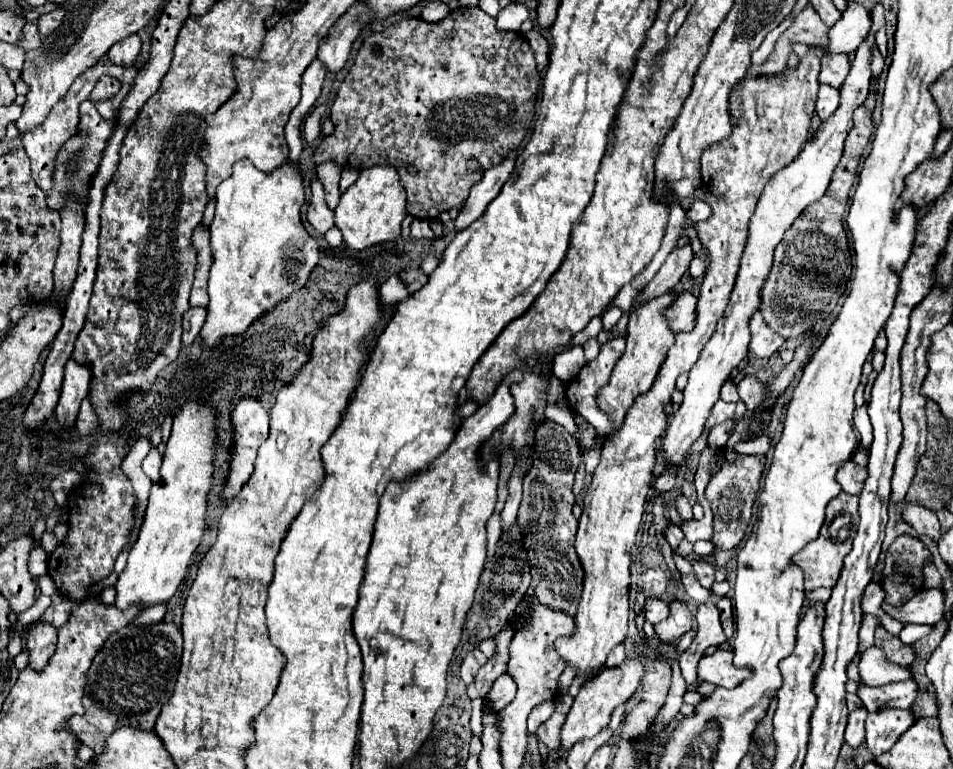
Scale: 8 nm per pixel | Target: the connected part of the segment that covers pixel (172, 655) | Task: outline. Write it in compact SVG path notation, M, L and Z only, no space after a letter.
M171 621L151 623L145 629L123 627L111 635L95 655L87 675L85 695L91 695L89 711L83 717L69 719L69 727L81 743L91 747L95 753L103 753L107 737L123 725L151 731L161 707L167 703L177 683L181 651L181 629Z

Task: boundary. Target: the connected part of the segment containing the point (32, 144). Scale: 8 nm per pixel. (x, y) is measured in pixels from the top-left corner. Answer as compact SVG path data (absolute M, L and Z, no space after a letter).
M107 55L101 57L101 61L99 61L97 65L89 67L89 71L85 71L83 75L79 75L79 79L75 79L73 87L71 87L71 89L67 91L67 95L65 95L65 97L63 97L63 99L51 109L51 113L47 115L47 119L45 119L39 127L35 127L35 129L27 131L25 135L21 135L21 139L23 139L23 147L25 147L25 151L27 151L29 159L31 159L31 177L33 177L33 181L35 181L43 191L47 191L47 187L51 187L51 169L53 169L55 155L59 153L59 147L61 147L71 135L75 135L75 127L77 127L77 123L79 123L79 105L81 105L83 101L89 99L89 95L91 95L93 87L97 85L99 77L103 77L103 75L111 75L111 77L115 77L115 79L123 85L123 95L117 95L117 97L107 99L107 101L99 101L99 103L97 103L97 111L101 113L101 117L105 117L105 119L113 119L113 117L117 115L117 111L119 111L123 99L127 97L127 93L131 91L131 87L133 87L133 83L135 83L137 69L131 67L131 79L123 79L123 73L125 73L125 71L127 71L125 67L119 67L119 65L109 63Z

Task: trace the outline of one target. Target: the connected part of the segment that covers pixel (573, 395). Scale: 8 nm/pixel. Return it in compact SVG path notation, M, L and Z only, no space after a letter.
M613 339L607 341L601 347L601 353L597 359L583 365L583 369L567 383L567 401L569 407L585 417L597 431L607 431L609 419L597 409L595 397L603 383L607 383L607 377L611 377L611 371L619 357L623 355L625 339Z

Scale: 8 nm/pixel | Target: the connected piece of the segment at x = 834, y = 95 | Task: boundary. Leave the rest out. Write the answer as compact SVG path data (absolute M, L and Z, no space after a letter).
M821 85L819 97L817 97L817 103L815 103L815 113L821 119L829 119L835 113L835 107L839 107L839 89Z

